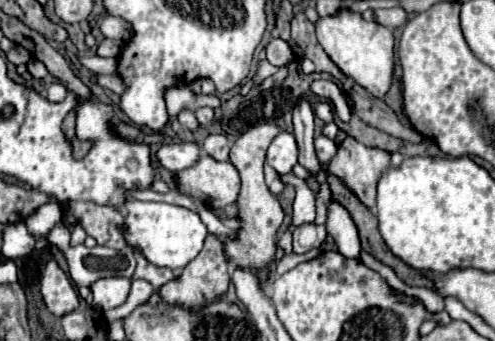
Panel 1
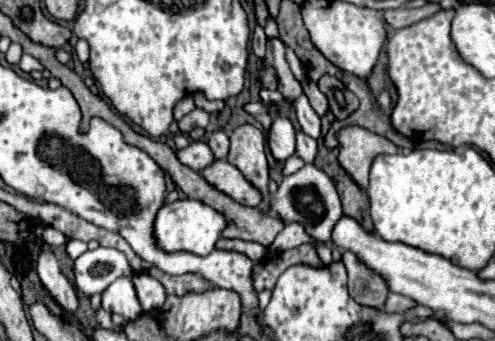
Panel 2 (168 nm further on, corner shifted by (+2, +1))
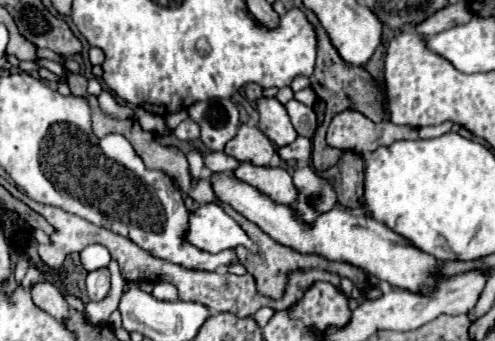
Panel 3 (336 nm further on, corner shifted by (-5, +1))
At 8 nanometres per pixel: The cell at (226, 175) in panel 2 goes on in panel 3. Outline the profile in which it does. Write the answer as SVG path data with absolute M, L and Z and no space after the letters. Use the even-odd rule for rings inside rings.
M242 162L236 172L232 172L236 180L250 184L258 192L272 196L276 204L292 204L296 200L296 188L292 184L292 176L284 168L260 168L248 162Z

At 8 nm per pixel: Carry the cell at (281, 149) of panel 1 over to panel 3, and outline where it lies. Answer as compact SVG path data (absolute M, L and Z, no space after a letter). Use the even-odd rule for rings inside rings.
M260 98L258 100L258 112L260 112L260 124L258 128L276 144L276 146L288 146L292 144L298 134L292 128L292 122L288 120L286 108L276 98Z

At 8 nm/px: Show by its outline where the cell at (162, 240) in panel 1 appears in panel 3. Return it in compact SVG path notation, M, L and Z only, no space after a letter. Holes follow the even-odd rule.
M216 202L202 204L190 212L184 238L192 246L210 254L218 254L226 248L236 248L248 242L248 234Z

